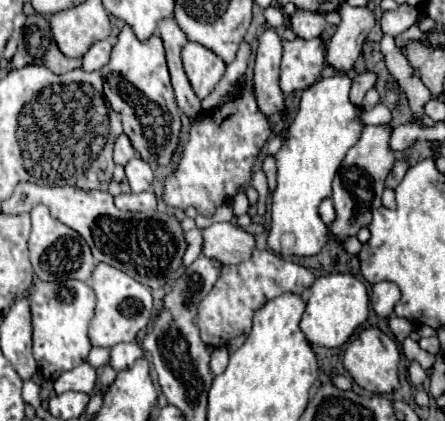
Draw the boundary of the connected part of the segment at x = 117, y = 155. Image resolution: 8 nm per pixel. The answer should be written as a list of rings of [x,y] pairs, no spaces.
[[[120,134],[118,140],[116,140],[116,146],[114,146],[114,162],[126,166],[126,162],[128,162],[134,154],[136,154],[136,150],[132,148],[132,142],[128,140],[128,136]]]

